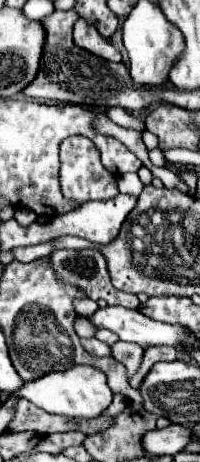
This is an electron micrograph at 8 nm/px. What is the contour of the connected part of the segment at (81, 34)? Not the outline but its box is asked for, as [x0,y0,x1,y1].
[74,18,122,62]

